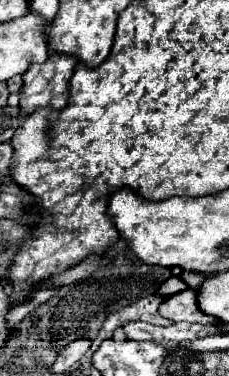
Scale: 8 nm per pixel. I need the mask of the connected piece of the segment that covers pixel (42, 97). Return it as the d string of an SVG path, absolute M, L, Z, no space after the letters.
M51 54L47 62L33 64L29 72L23 74L23 86L19 90L19 110L23 116L33 114L37 108L49 108L49 110L61 110L67 106L67 84L73 76L77 62L71 56L63 54Z

